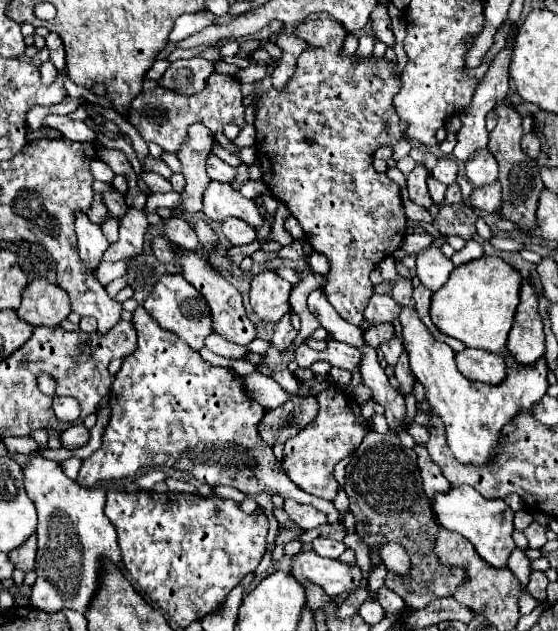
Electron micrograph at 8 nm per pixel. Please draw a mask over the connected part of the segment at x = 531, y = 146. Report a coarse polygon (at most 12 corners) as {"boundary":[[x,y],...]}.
{"boundary":[[534,133],[522,137],[522,149],[536,159],[540,153],[540,139]]}

